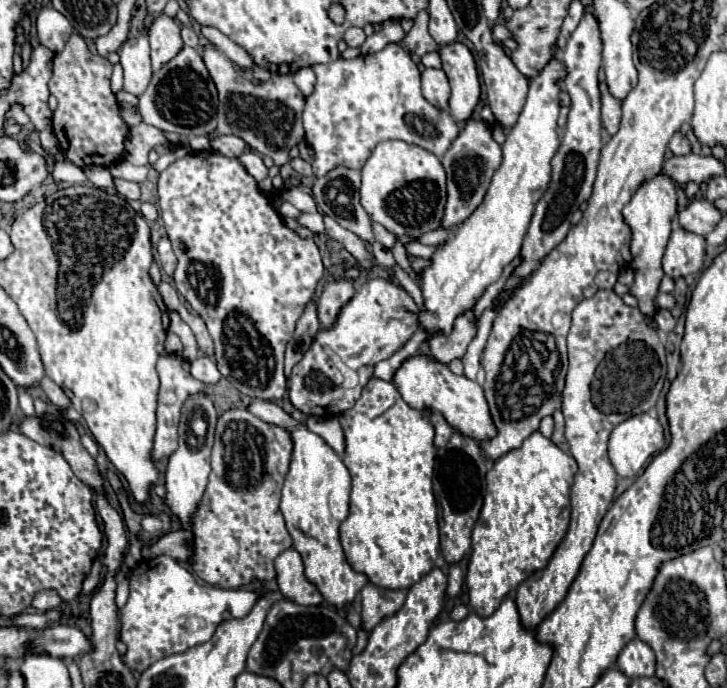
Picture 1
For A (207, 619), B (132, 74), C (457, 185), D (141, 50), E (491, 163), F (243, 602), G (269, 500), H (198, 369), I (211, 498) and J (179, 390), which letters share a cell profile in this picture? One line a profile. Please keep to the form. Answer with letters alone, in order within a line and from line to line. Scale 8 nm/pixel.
A F
B D
C E
G I
H
J

